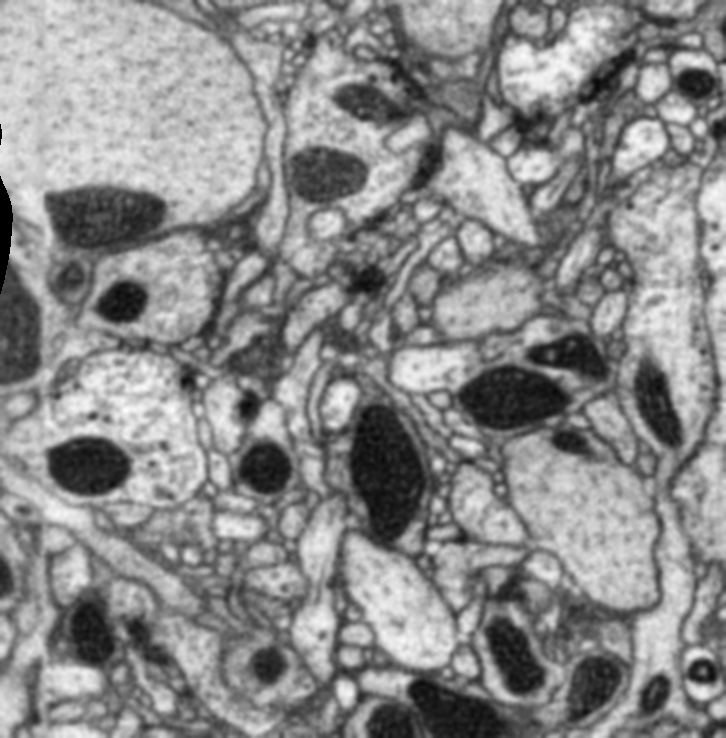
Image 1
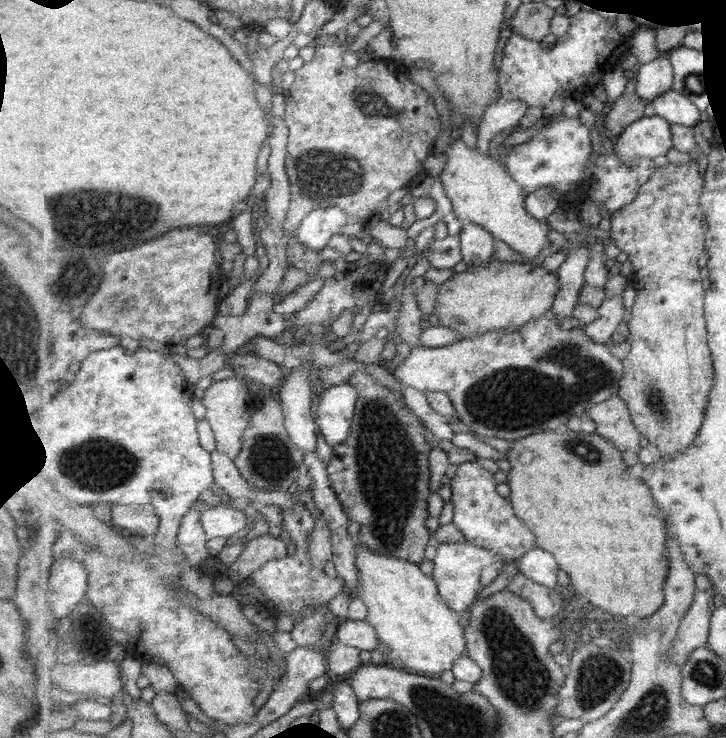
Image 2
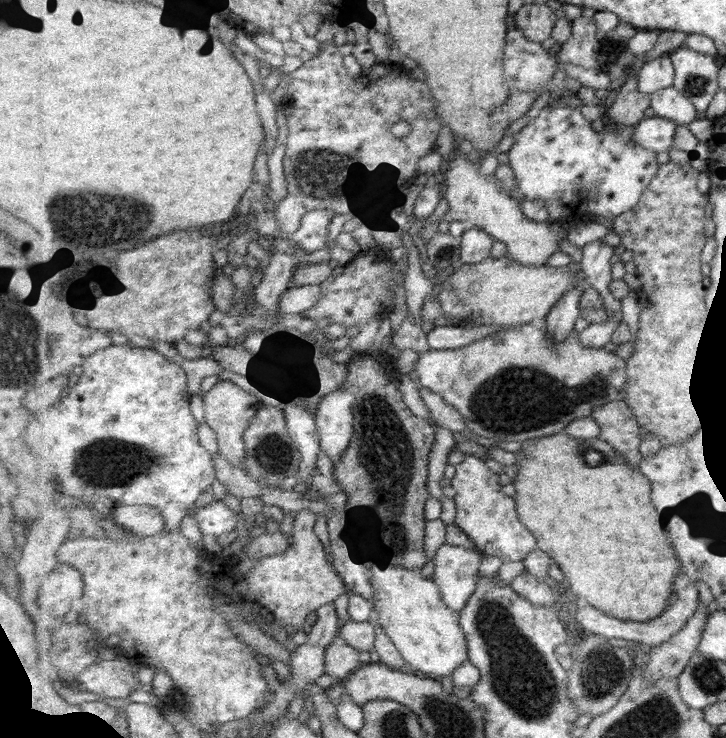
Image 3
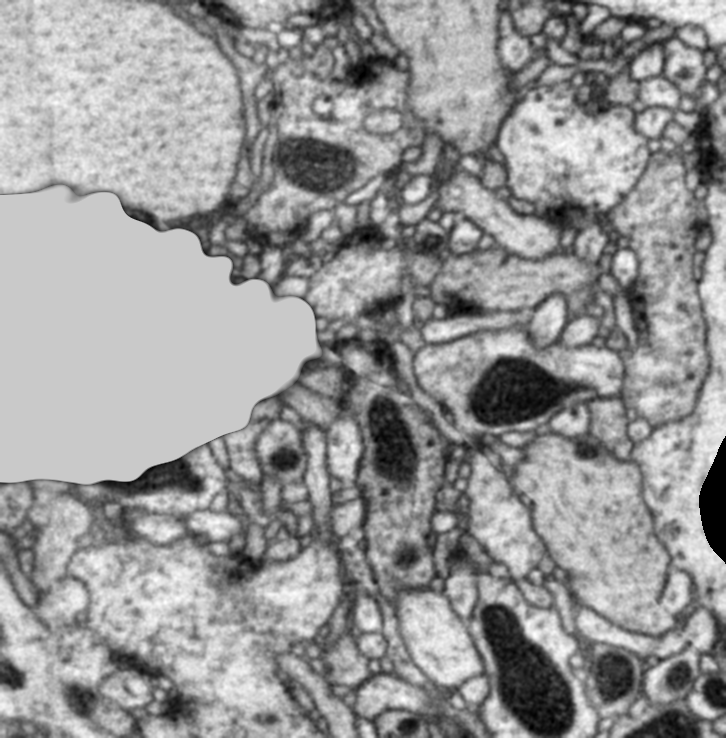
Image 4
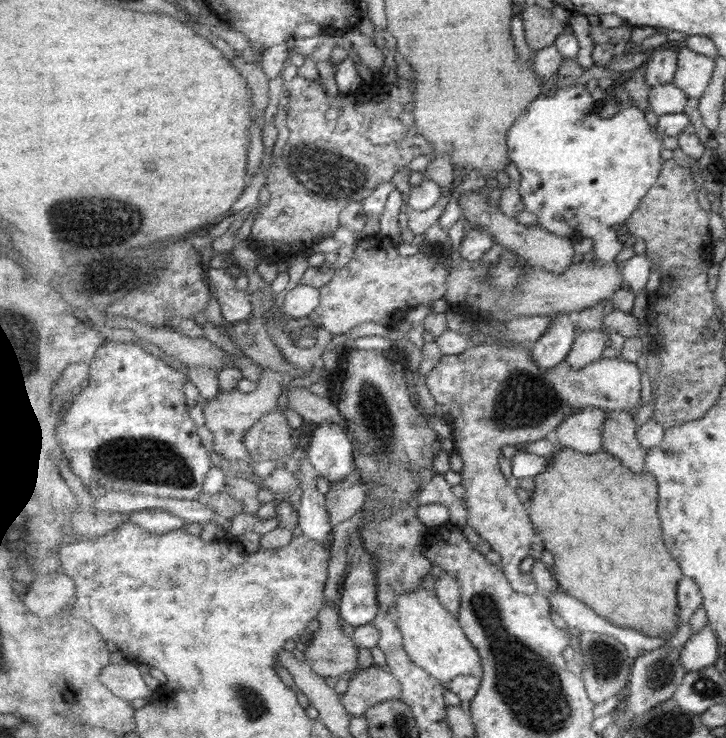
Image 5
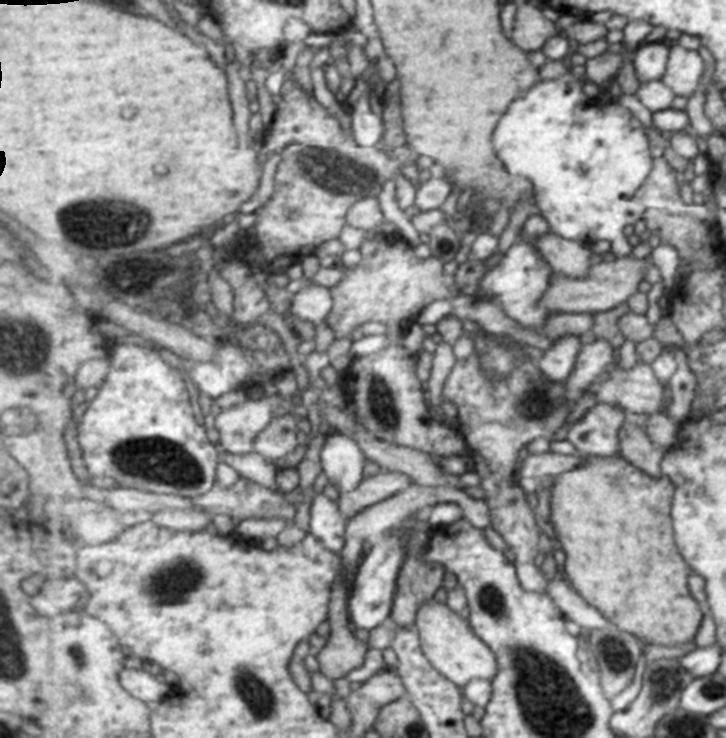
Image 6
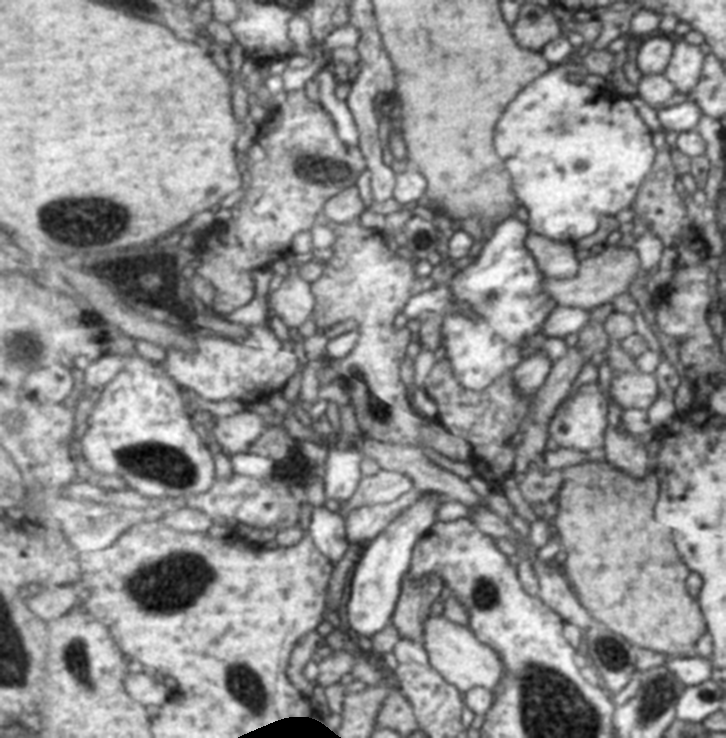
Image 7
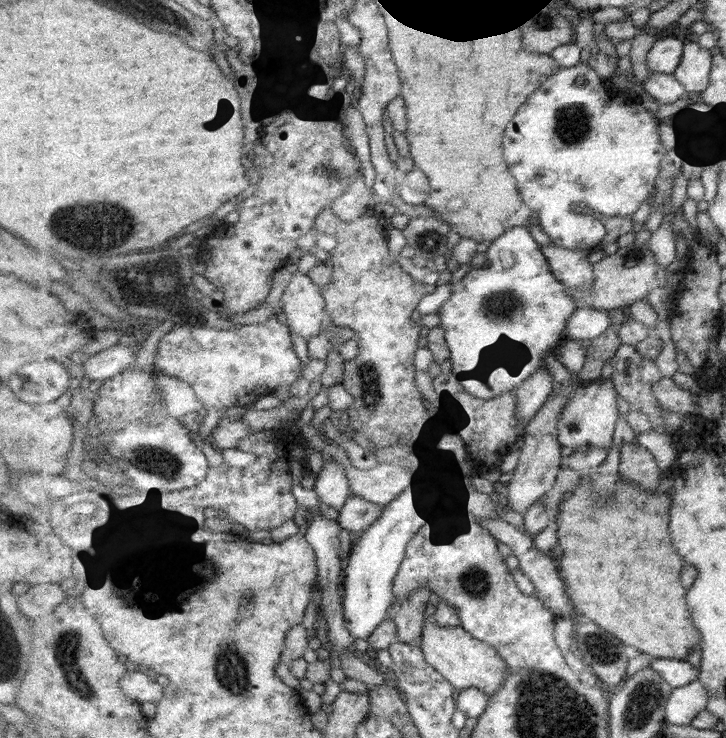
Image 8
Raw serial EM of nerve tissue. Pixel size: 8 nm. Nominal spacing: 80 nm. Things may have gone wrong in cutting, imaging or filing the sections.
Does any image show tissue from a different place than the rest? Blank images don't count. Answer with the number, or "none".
none

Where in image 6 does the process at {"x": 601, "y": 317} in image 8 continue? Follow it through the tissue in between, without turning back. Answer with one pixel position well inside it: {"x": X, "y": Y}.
{"x": 560, "y": 326}

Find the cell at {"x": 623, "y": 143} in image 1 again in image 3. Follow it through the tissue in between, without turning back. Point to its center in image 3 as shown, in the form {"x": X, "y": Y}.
{"x": 658, "y": 134}

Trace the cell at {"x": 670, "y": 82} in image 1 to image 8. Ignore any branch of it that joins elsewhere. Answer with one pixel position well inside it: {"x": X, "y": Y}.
{"x": 666, "y": 57}

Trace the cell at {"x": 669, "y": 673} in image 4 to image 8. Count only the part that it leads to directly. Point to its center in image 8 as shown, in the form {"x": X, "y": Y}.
{"x": 638, "y": 711}

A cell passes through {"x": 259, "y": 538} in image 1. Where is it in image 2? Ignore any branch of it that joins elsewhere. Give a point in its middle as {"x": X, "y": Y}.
{"x": 219, "y": 521}

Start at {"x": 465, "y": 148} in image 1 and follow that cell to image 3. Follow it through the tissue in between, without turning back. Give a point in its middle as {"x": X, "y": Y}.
{"x": 472, "y": 197}

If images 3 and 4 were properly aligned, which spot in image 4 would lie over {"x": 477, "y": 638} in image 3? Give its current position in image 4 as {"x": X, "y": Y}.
{"x": 487, "y": 647}

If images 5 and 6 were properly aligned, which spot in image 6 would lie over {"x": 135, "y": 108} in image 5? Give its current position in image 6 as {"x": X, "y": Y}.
{"x": 124, "y": 107}

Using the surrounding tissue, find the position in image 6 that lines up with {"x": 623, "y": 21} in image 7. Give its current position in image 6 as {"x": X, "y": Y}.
{"x": 621, "y": 23}

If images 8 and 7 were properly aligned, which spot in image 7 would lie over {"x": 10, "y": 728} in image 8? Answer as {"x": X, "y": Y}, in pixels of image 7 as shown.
{"x": 19, "y": 731}

